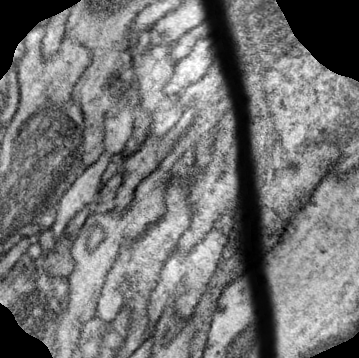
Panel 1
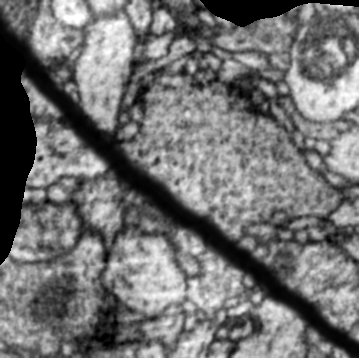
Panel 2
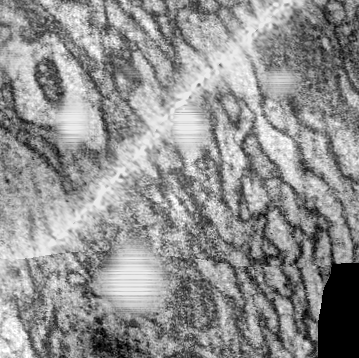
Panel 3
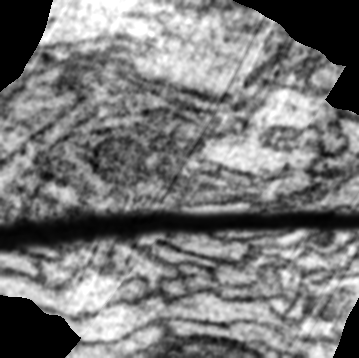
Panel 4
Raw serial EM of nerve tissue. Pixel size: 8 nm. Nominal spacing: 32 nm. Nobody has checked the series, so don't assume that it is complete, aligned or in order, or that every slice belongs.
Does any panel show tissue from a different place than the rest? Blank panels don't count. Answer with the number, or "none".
2

